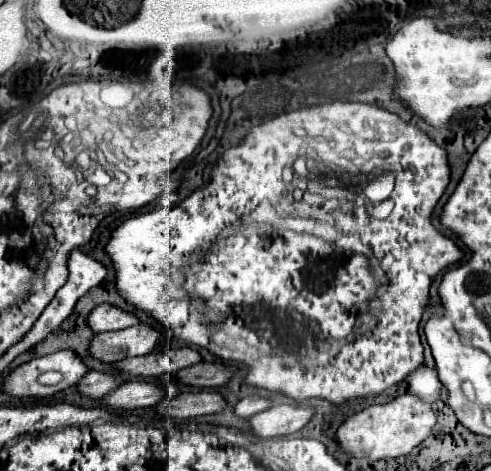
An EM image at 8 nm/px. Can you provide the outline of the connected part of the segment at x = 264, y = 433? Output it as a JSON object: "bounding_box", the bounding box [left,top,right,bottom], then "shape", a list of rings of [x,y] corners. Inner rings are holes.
{"bounding_box":[248,406,314,438],"shape":[[[272,406],[262,414],[254,414],[248,418],[250,430],[258,438],[274,438],[274,436],[288,436],[298,432],[302,426],[310,422],[314,416],[312,408],[308,406]]]}

